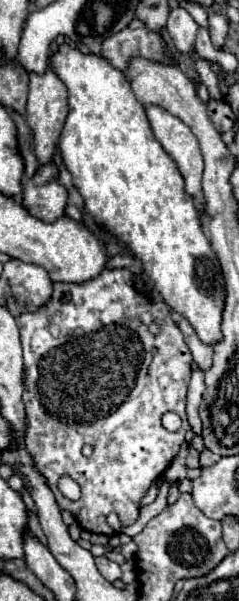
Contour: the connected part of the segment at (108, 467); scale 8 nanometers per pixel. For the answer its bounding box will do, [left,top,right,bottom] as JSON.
[16,269,192,535]

